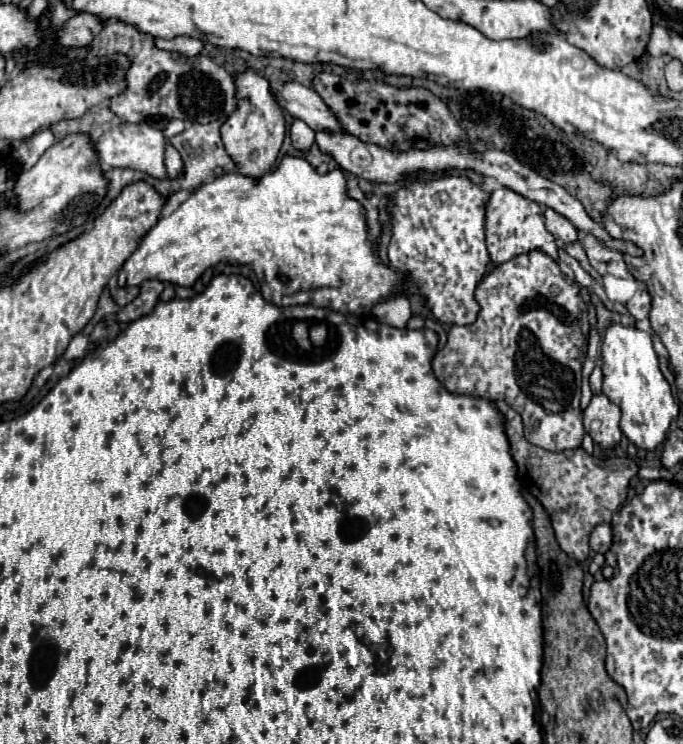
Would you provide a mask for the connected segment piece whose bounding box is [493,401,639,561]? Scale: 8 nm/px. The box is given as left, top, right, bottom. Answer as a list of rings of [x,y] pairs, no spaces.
[[[505,401],[493,403],[505,419],[505,435],[509,439],[511,455],[517,465],[517,477],[523,487],[529,489],[535,499],[545,507],[551,517],[555,537],[561,549],[575,561],[585,561],[589,557],[589,535],[601,523],[611,523],[613,513],[625,503],[629,481],[637,475],[639,465],[629,457],[611,457],[601,461],[597,455],[585,453],[583,447],[565,449],[559,453],[545,451],[531,445],[523,437],[521,415],[511,409]]]

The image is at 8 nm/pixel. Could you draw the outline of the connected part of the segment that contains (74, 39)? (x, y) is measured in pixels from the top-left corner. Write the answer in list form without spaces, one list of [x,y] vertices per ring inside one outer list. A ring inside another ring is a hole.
[[[77,13],[57,33],[57,41],[63,47],[85,47],[95,39],[95,35],[99,35],[103,25],[105,25],[105,21],[99,19],[97,15]]]

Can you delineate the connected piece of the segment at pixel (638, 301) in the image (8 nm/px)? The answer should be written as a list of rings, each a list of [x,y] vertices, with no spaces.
[[[639,287],[637,293],[629,299],[627,309],[635,319],[645,319],[649,315],[649,311],[651,311],[651,295],[649,295],[649,291],[645,287]]]

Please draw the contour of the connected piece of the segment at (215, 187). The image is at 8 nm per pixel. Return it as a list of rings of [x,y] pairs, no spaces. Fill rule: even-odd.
[[[283,155],[279,167],[265,173],[261,179],[241,173],[225,173],[211,183],[203,183],[203,187],[193,191],[177,211],[159,219],[157,225],[143,237],[135,253],[119,271],[119,285],[133,287],[147,279],[159,279],[191,287],[205,269],[217,263],[247,263],[259,277],[263,297],[277,307],[315,305],[341,311],[345,315],[355,309],[355,315],[361,317],[371,313],[377,303],[409,293],[407,275],[381,261],[377,253],[379,247],[369,241],[367,229],[365,207],[357,199],[349,197],[343,169],[333,169],[321,175],[305,157]]]

